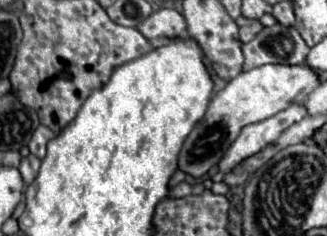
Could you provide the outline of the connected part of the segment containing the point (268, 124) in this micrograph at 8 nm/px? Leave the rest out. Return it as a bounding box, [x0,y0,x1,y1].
[216,104,306,180]

